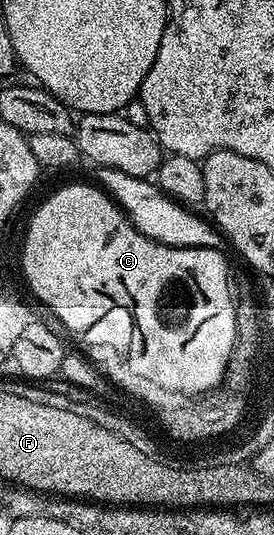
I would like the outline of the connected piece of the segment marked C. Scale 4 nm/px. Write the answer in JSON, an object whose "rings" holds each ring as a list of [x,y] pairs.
{"rings":[[[95,183],[91,184],[68,184],[65,188],[60,188],[57,192],[52,192],[40,205],[36,208],[36,213],[28,220],[28,229],[24,232],[24,280],[28,283],[28,288],[41,300],[42,303],[48,307],[47,311],[51,315],[58,317],[67,328],[81,328],[86,330],[88,324],[93,324],[96,316],[104,316],[104,308],[120,308],[126,300],[136,300],[136,372],[152,372],[152,380],[168,380],[168,388],[185,388],[186,390],[195,390],[196,388],[205,388],[209,382],[217,382],[220,378],[220,372],[223,371],[224,360],[227,360],[226,349],[232,348],[232,329],[233,329],[233,315],[231,301],[234,299],[230,292],[230,286],[227,285],[228,272],[230,263],[226,257],[223,256],[223,251],[220,248],[172,248],[170,245],[160,244],[158,241],[151,240],[150,237],[143,236],[139,230],[131,223],[128,217],[124,214],[119,204],[109,196],[104,188],[97,186]]]}

